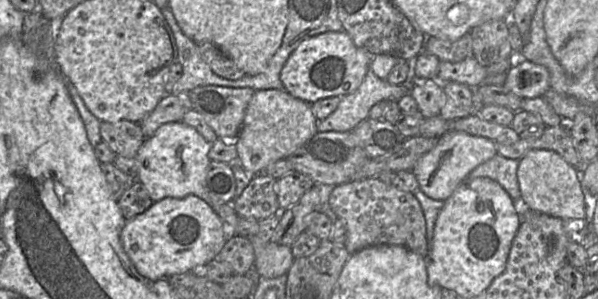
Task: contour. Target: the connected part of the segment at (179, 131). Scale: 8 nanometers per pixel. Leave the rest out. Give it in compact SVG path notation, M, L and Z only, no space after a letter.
M182 121L164 124L152 136L145 139L136 155L137 180L144 185L153 202L167 197L184 198L188 195L203 199L222 220L224 234L228 240L236 235L238 215L232 203L211 198L206 182L211 148L212 143L206 141L195 128Z

